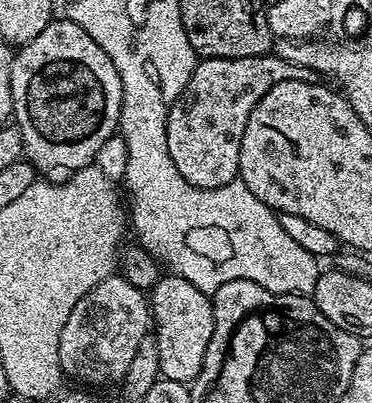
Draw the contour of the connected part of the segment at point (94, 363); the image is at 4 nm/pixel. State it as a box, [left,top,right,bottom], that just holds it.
[58,275,150,387]

